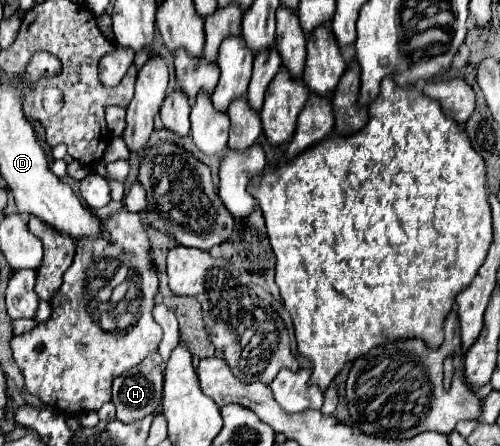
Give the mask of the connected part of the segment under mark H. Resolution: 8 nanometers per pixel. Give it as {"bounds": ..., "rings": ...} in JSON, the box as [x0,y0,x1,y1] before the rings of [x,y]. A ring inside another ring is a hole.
{"bounds":[113,351,163,423],"rings":[[[153,351],[153,355],[145,357],[137,367],[131,367],[129,371],[121,373],[115,381],[113,381],[113,403],[117,407],[117,419],[123,423],[133,423],[137,419],[143,419],[147,415],[151,415],[161,397],[163,397],[163,359],[159,355],[159,351]]]}

